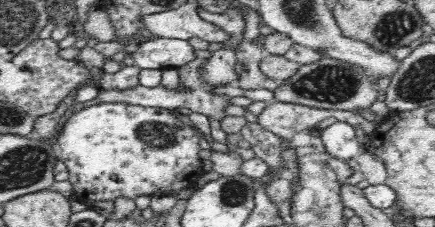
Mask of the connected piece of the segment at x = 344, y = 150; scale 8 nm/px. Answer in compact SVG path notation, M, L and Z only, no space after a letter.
M336 122L323 130L321 139L327 157L350 160L362 153L354 128L344 122Z

